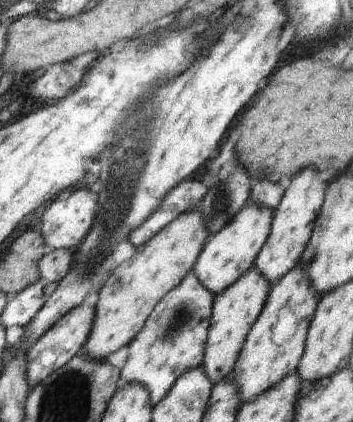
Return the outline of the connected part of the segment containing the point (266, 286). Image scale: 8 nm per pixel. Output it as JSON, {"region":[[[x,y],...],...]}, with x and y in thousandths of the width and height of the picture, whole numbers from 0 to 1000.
{"region":[[[717,628],[660,678],[612,701],[584,841],[569,867],[609,912],[660,886],[700,799],[708,796],[708,782],[739,749],[768,685],[768,668]]]}

